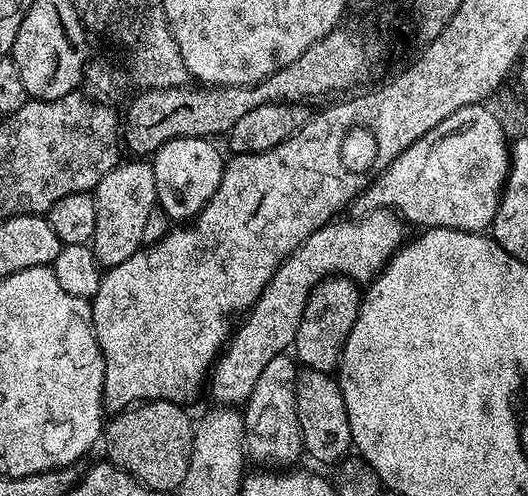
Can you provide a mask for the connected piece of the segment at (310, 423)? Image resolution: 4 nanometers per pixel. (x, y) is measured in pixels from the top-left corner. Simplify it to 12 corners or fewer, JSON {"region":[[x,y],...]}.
{"region":[[306,367],[295,379],[306,456],[334,466],[352,452],[339,382]]}

